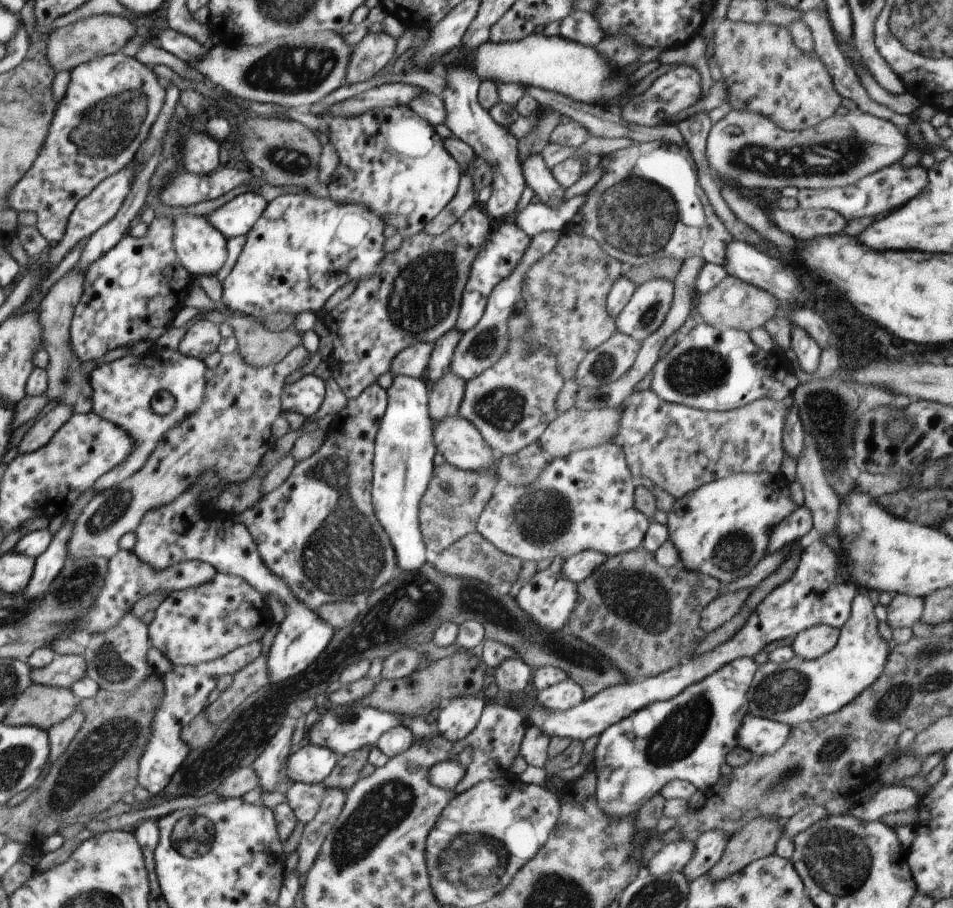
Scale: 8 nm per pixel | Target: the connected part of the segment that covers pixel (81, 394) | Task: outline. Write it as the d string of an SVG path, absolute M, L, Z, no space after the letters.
M77 265L74 266L51 286L37 308L38 320L42 326L42 345L47 350L50 360L48 368L45 368L48 376L45 395L48 396L48 401L56 400L60 404L68 404L74 413L92 411L94 399L94 387L89 381L89 375L80 372L83 362L78 360L78 356L72 354L72 346L70 346L70 324L76 305L82 296L84 277L85 273L78 270Z

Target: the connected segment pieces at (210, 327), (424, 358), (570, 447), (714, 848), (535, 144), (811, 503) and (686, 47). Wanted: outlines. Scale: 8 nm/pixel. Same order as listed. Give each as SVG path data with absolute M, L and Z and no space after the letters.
M200 319L188 327L188 331L179 344L179 351L196 360L204 360L217 351L222 339L217 324L207 319Z
M419 342L402 349L391 360L390 372L395 376L420 378L429 365L429 358L434 350L434 343Z
M572 407L558 413L557 417L546 427L538 442L549 458L562 458L571 452L588 449L600 444L610 443L618 434L618 424L622 420L624 410L619 407L578 410Z
M710 830L710 832L701 834L694 841L694 856L684 867L684 870L681 870L682 874L686 876L688 884L694 878L700 878L702 874L707 874L726 850L729 840L730 834L728 832Z
M551 110L543 116L538 126L526 134L524 138L517 140L518 143L518 161L522 163L527 159L529 154L540 154L544 146L549 142L550 135L553 129L563 120L565 117L556 110Z
M808 437L802 456L797 460L796 478L802 486L803 504L811 513L818 534L836 534L840 496L826 478L823 457L816 442Z
M702 34L694 36L690 42L666 49L658 56L661 64L690 65L696 68L702 79L702 96L706 96L713 84L708 67L708 56L706 55L706 42Z

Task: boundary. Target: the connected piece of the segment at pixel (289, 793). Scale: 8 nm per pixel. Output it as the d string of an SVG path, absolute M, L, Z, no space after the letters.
M292 782L284 794L287 796L286 802L294 811L297 820L306 824L320 810L325 790L324 782L311 785L303 782Z

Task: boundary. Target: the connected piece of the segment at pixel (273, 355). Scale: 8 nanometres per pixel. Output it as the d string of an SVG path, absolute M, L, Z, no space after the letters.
M242 320L242 324L236 327L235 337L238 340L238 352L242 352L242 357L251 365L265 366L269 364L278 364L291 350L296 346L302 345L302 333L295 328L286 328L286 332L276 332L276 334L268 334L266 330L262 330L262 325L254 322L246 324L246 320Z

